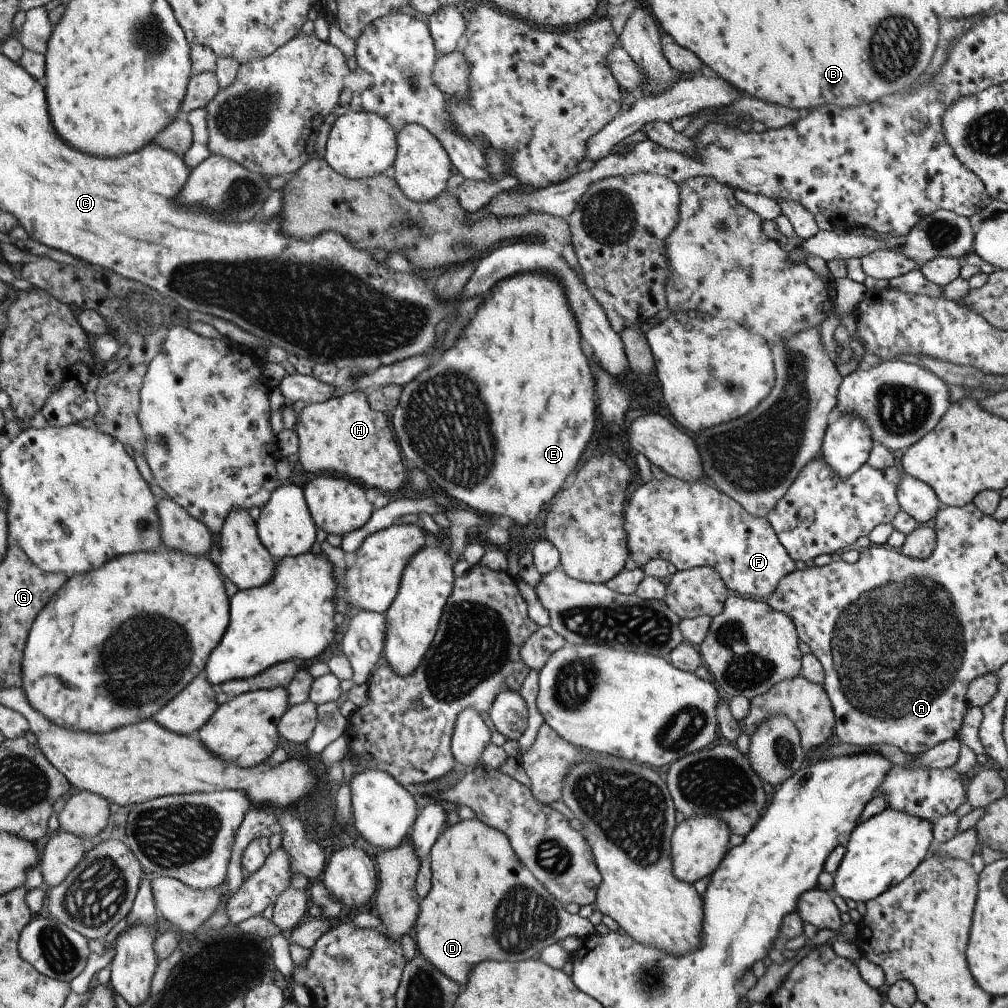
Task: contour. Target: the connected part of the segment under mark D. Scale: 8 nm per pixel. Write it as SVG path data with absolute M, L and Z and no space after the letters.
M474 818L461 819L446 828L431 848L432 882L430 892L420 902L413 931L415 946L432 966L462 988L468 982L470 971L482 960L518 962L538 958L544 948L566 937L576 936L583 940L596 933L588 918L566 911L548 888L520 864L521 860L510 846L506 833Z

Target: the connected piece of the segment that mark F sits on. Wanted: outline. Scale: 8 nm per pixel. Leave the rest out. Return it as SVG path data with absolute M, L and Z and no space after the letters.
M666 475L664 480L654 479L648 484L642 484L625 503L624 530L628 538L630 558L638 567L643 567L650 560L656 559L671 562L678 571L708 566L722 576L728 590L746 596L756 596L756 598L770 596L778 588L780 580L796 570L795 560L790 558L765 516L752 516L739 505L739 502L707 485L703 480L684 482Z

